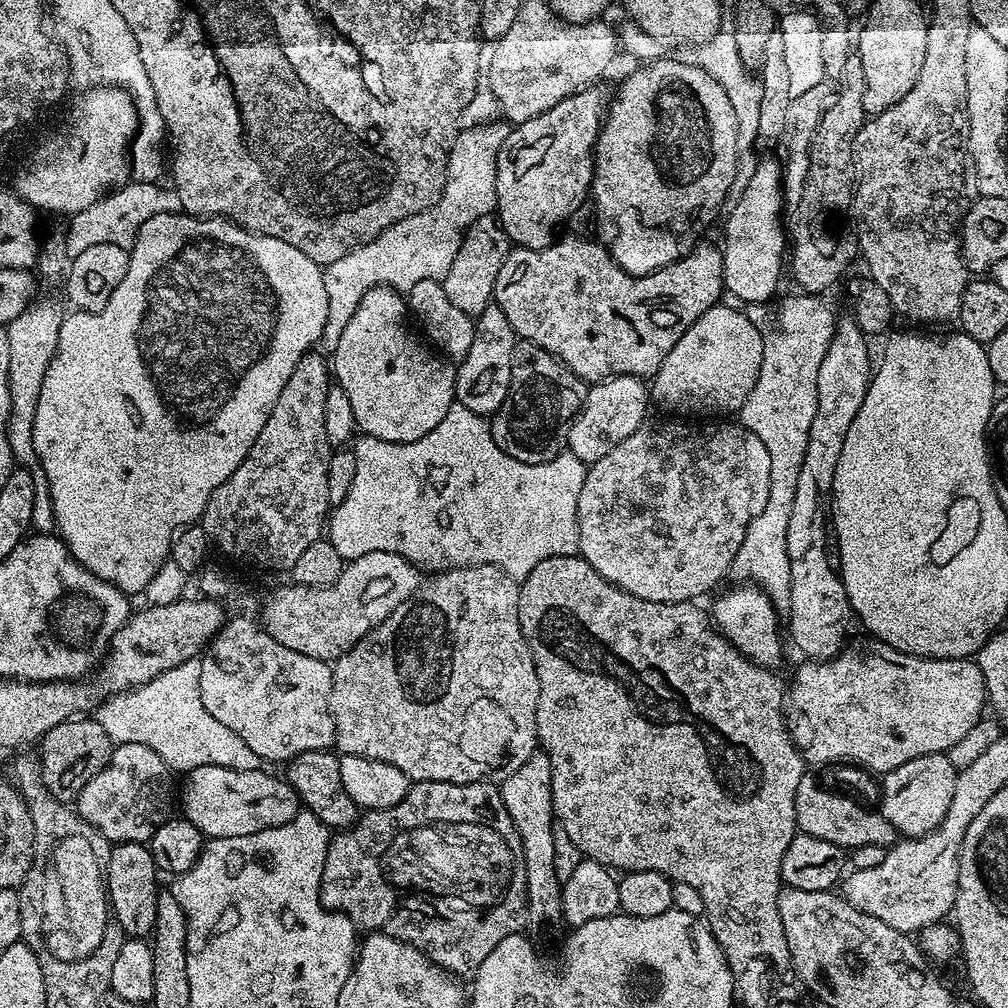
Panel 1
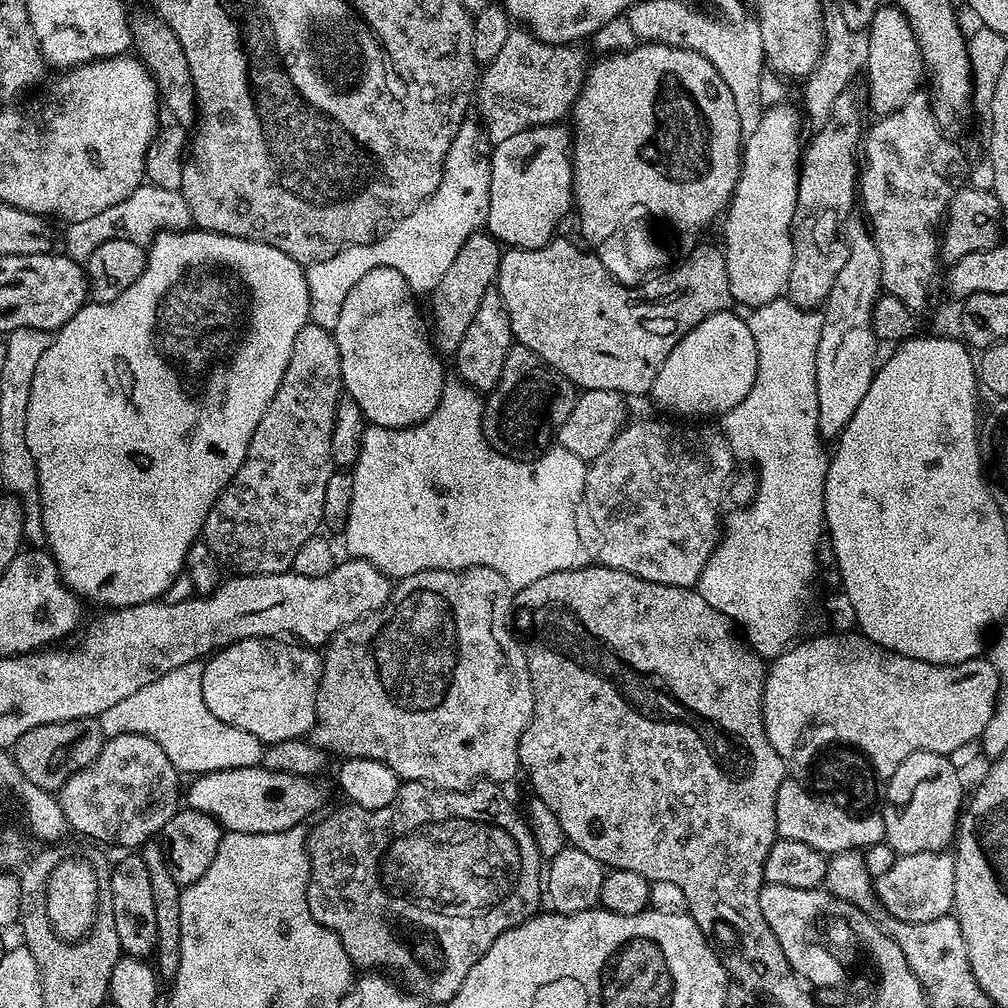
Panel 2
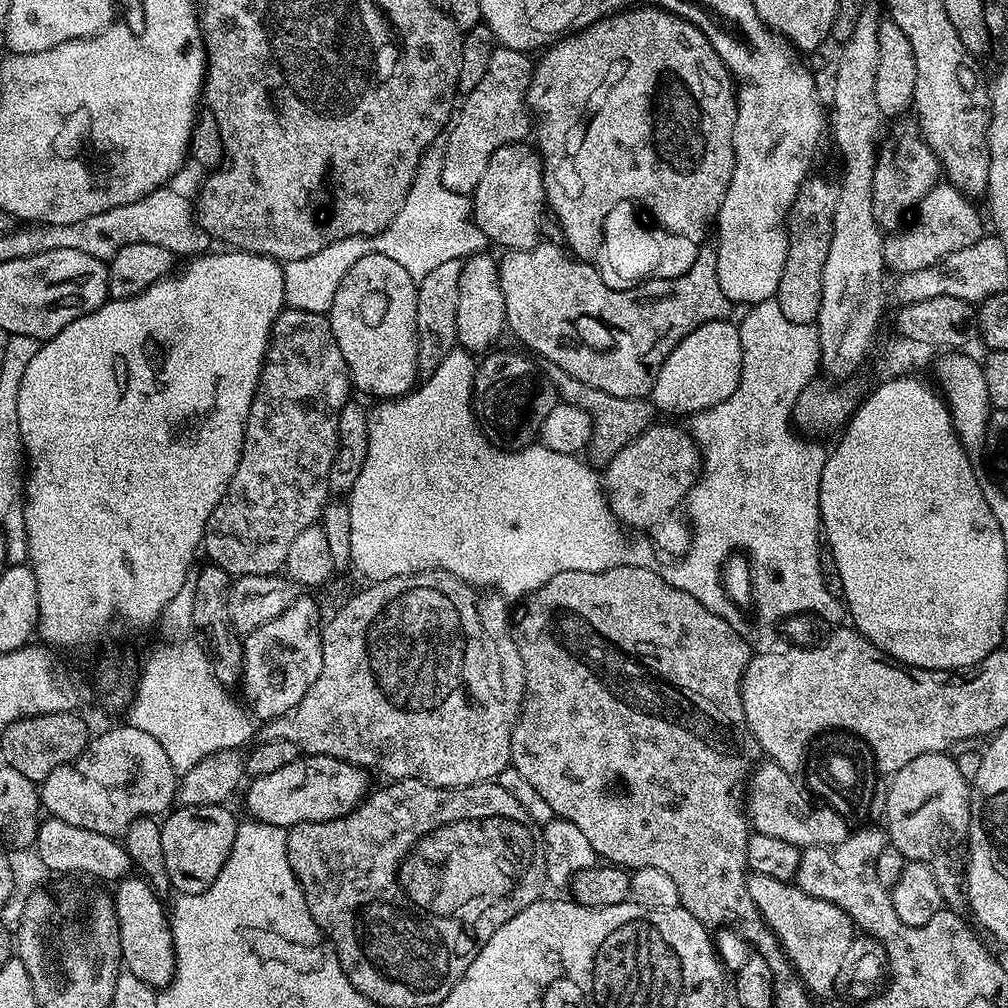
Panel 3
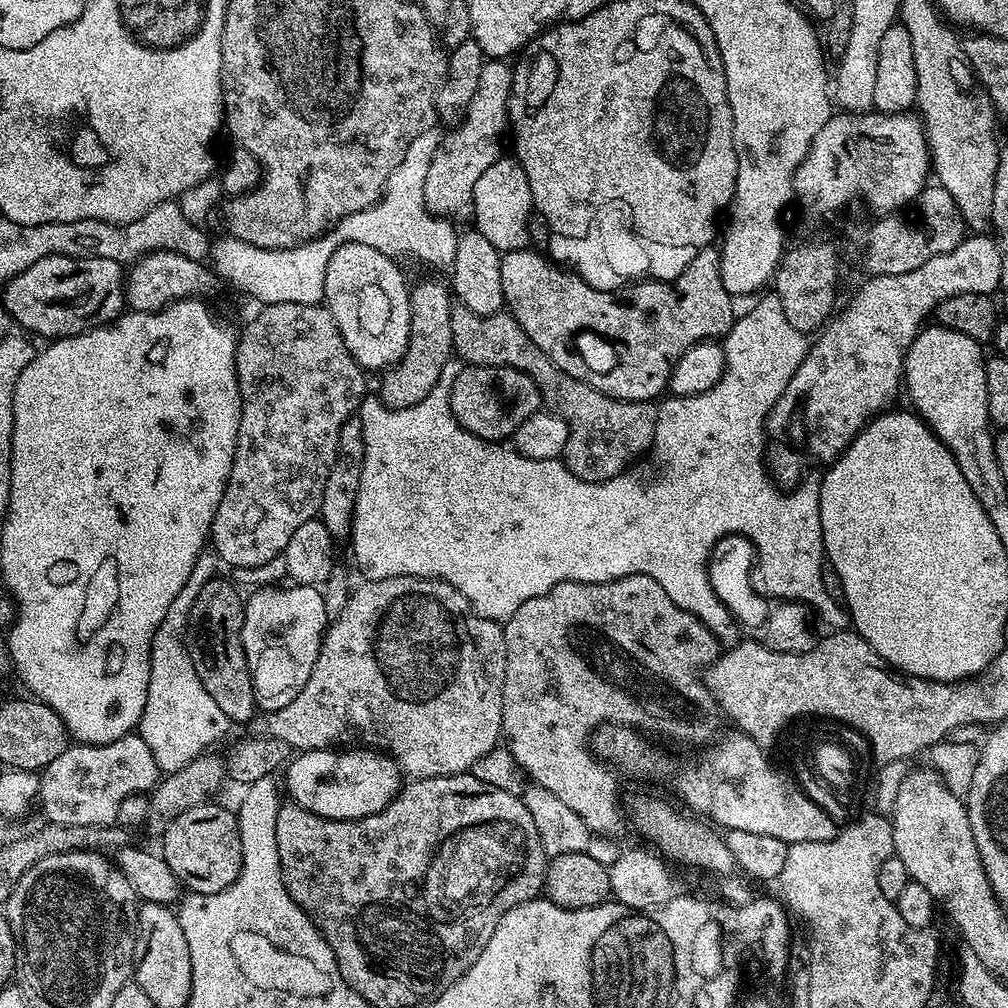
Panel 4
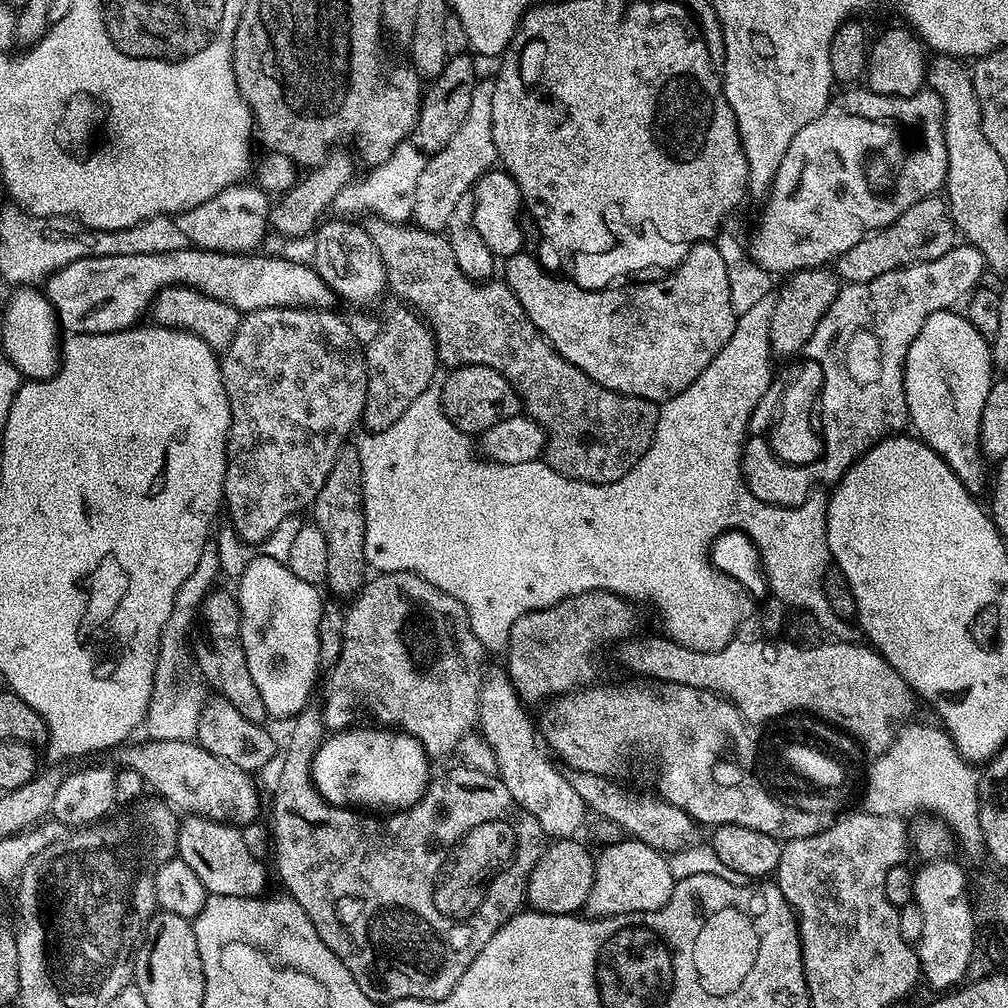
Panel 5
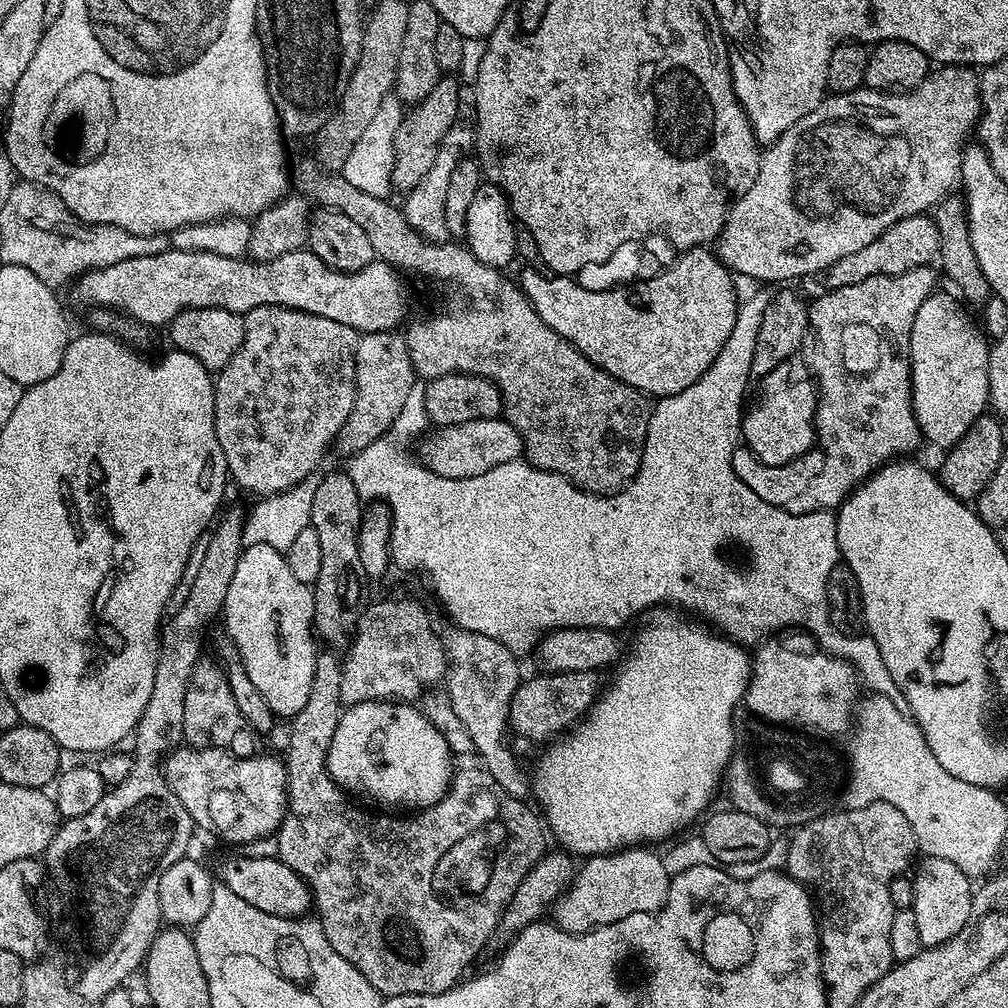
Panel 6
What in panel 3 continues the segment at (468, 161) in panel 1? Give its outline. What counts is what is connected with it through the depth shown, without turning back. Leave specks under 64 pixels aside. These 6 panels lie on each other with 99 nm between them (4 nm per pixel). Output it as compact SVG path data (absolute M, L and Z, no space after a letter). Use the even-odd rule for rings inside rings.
M429 151L421 159L412 189L408 191L402 210L376 236L351 236L342 238L326 250L318 250L318 254L310 254L310 258L298 258L298 262L284 264L284 303L287 307L306 310L307 312L328 313L334 302L334 294L338 294L338 286L342 278L366 254L386 254L400 262L402 270L419 282L430 270L442 266L442 262L450 262L457 258L467 257L477 251L478 232L472 221L472 202L469 197L450 190L442 182L441 153Z

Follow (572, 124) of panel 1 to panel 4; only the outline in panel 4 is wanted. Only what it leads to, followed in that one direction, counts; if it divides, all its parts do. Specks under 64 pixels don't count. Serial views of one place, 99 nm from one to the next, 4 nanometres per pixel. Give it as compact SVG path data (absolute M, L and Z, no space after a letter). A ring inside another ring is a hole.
M508 154L501 155L494 166L482 173L478 183L474 185L474 194L470 205L471 211L476 211L475 231L490 242L500 253L517 252L520 248L529 247L528 223L534 220L530 182L526 178L526 170Z

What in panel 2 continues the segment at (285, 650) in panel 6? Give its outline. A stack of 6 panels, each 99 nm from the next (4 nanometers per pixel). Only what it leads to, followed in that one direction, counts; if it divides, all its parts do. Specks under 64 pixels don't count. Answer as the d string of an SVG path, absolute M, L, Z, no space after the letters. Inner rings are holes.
M263 636L238 640L207 657L202 674L202 698L214 718L246 730L246 734L254 734L254 738L265 745L298 740L307 737L316 724L316 695L320 689L321 671L322 656L315 647Z

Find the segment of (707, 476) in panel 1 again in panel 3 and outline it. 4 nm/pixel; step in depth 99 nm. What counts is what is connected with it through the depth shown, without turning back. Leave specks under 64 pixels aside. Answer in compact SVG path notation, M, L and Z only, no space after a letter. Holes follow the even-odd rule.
M656 422L643 434L635 436L629 444L622 446L622 450L614 454L611 462L603 465L602 487L604 495L608 497L610 510L625 529L637 528L640 531L637 533L647 537L659 551L661 548L666 555L672 556L668 558L680 558L687 553L692 543L692 533L682 515L681 508L688 499L688 491L693 488L700 476L701 467L700 448L691 435L685 429L683 432L672 424Z

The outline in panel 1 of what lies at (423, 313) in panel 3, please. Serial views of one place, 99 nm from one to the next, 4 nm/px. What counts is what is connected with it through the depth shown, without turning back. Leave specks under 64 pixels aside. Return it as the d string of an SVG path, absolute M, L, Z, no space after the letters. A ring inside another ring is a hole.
M489 214L475 220L465 230L464 236L460 239L458 254L454 254L454 262L450 262L450 270L442 277L446 298L450 298L450 302L454 302L454 306L458 306L458 310L462 310L467 316L473 318L480 316L482 310L486 310L486 306L493 303L496 294L498 270L502 270L502 262L506 262L509 251L510 241L508 235L504 233L504 228L495 215Z

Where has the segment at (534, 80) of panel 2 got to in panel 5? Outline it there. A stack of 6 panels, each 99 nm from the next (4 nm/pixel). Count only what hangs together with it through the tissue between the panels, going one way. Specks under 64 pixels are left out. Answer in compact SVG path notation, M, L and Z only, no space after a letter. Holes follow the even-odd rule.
M482 79L475 85L470 110L462 118L462 126L454 130L454 138L446 142L444 148L427 157L422 175L418 177L418 186L414 186L414 210L412 220L415 227L424 228L427 232L443 233L458 198L469 195L481 176L485 176L497 163L494 132L490 118L490 106L494 94L494 83L491 79Z

